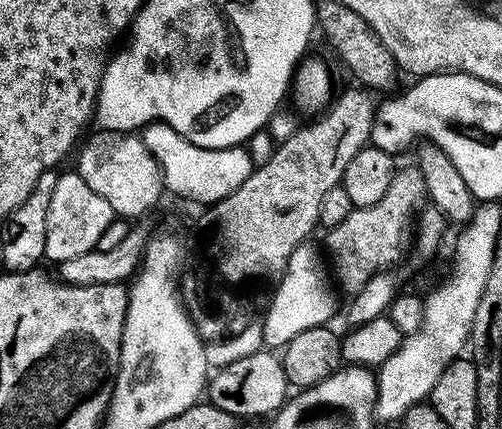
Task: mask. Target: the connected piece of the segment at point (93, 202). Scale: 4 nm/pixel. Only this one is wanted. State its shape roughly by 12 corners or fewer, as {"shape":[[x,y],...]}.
{"shape":[[77,171],[48,207],[45,260],[93,250],[114,220]]}

